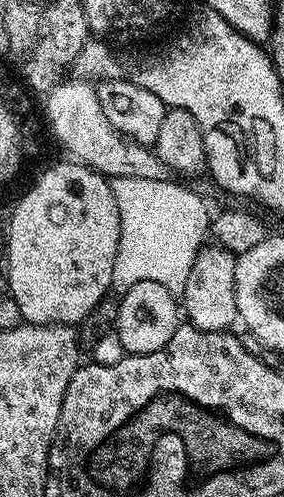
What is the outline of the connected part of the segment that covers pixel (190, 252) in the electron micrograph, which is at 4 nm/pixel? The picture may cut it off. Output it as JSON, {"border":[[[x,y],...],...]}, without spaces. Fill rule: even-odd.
{"border":[[[132,176],[113,179],[120,212],[120,244],[116,264],[112,264],[115,291],[124,292],[132,288],[132,284],[140,284],[144,280],[170,286],[170,266],[188,268],[193,263],[195,253],[203,247],[202,233],[207,233],[211,211],[202,207],[200,195],[172,183],[170,180],[161,182]]]}

